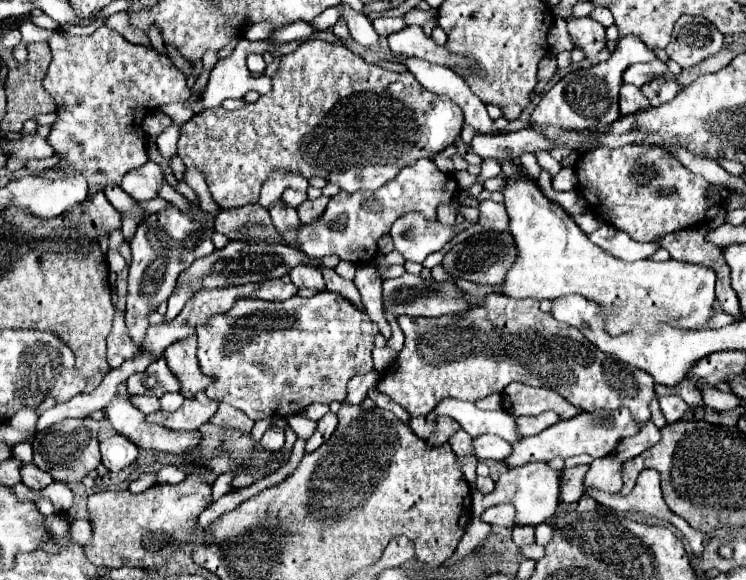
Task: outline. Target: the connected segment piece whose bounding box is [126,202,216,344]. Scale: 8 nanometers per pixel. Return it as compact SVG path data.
M190 202L190 212L182 212L174 204L168 204L164 210L154 212L140 222L134 238L130 240L132 262L128 274L128 304L126 304L128 334L132 336L132 340L136 340L136 344L144 340L144 332L150 326L148 316L162 302L168 300L180 272L190 268L194 260L214 252L212 244L214 218L216 216L204 212L198 202Z

